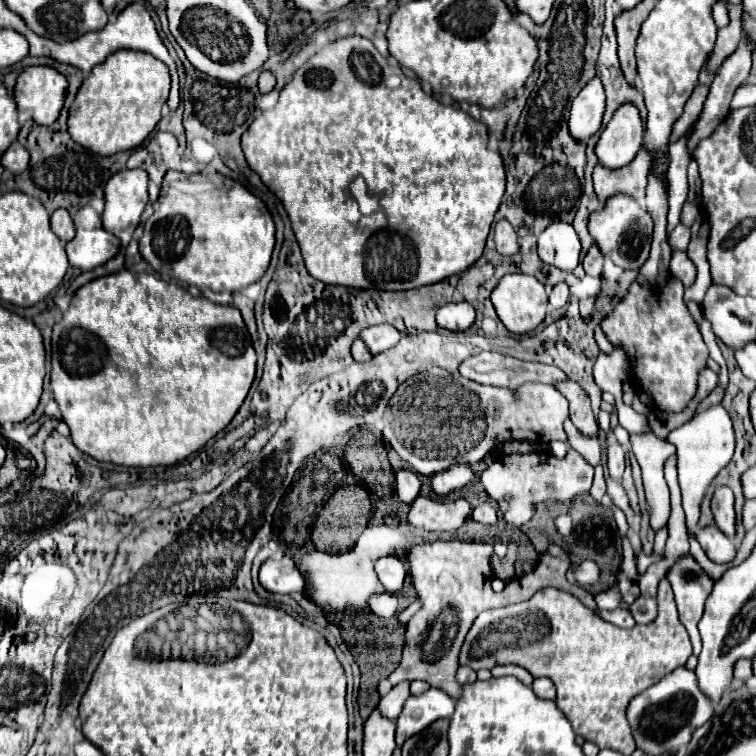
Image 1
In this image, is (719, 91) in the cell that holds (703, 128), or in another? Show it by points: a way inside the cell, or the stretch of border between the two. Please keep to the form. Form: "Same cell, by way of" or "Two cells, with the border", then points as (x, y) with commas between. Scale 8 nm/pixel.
Same cell, by way of (713, 109)

